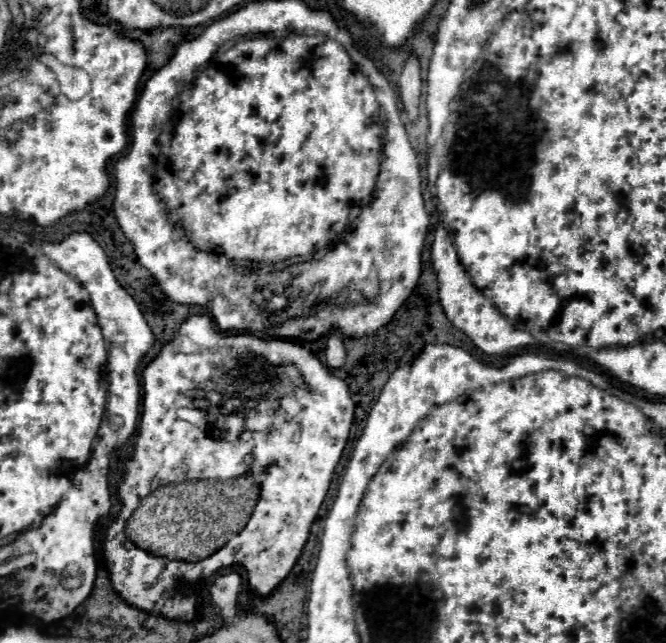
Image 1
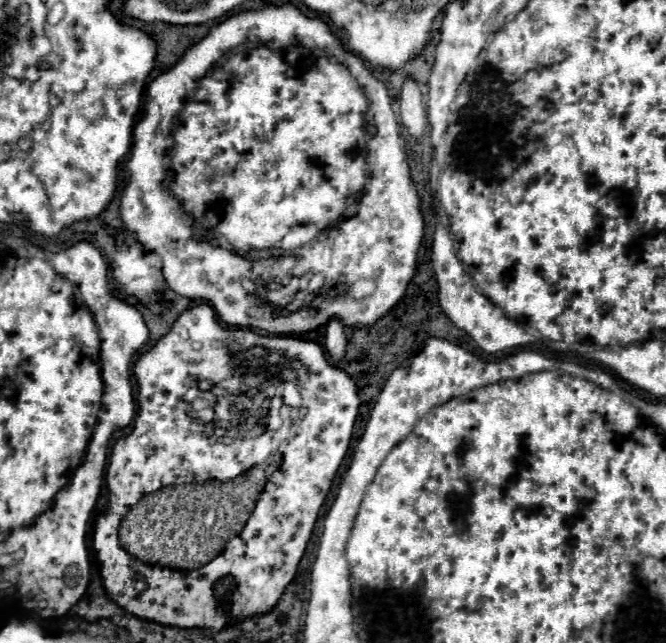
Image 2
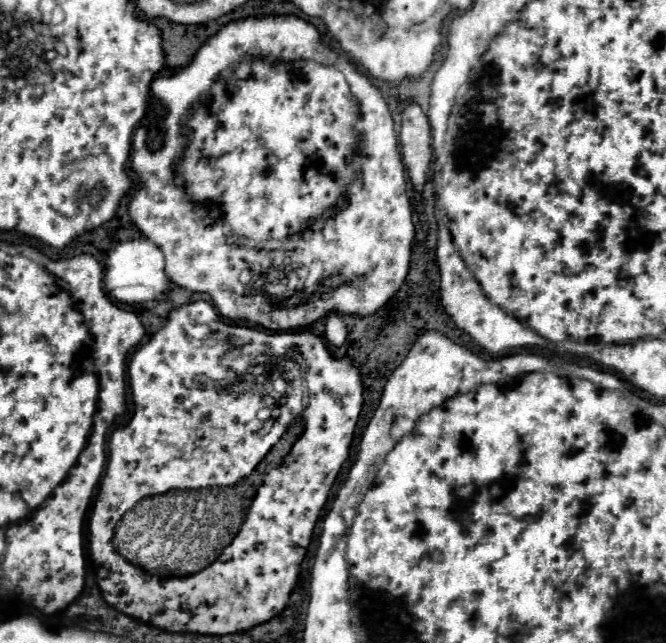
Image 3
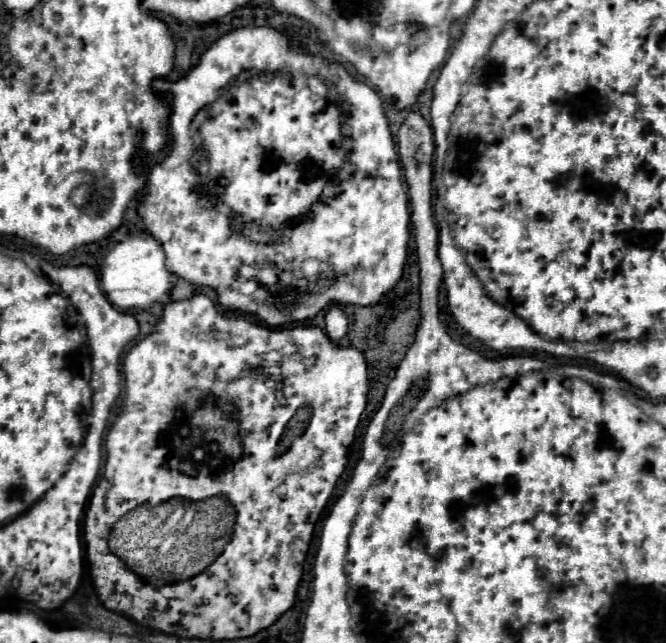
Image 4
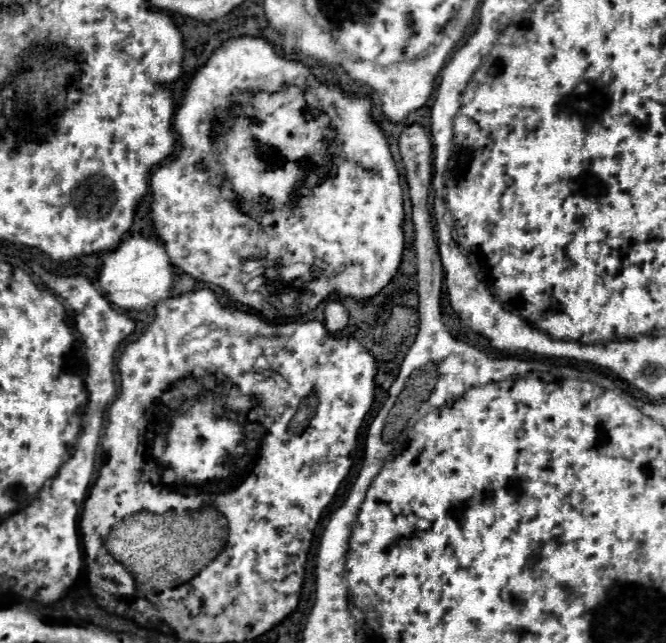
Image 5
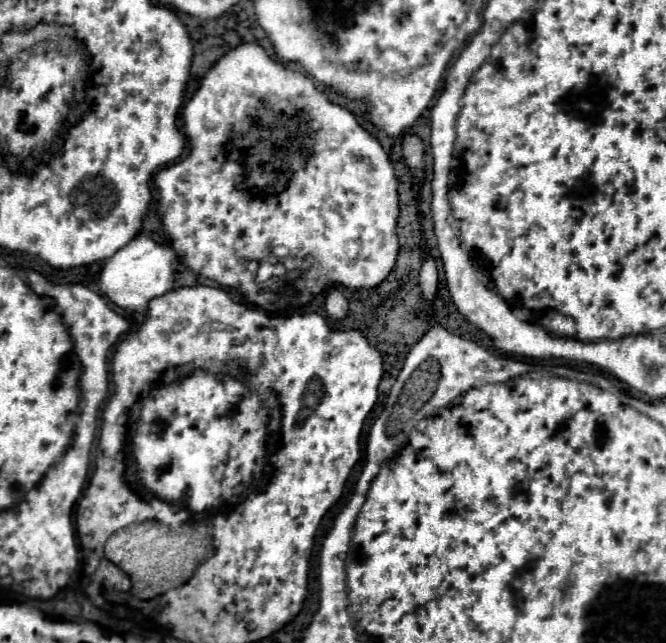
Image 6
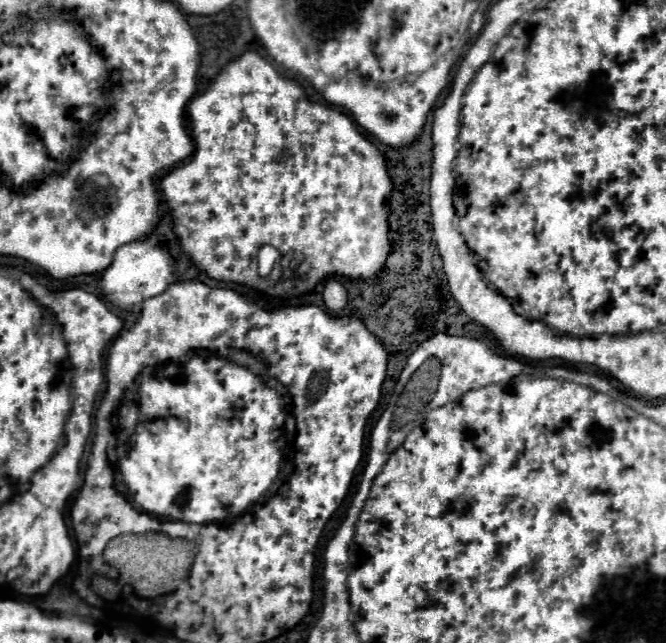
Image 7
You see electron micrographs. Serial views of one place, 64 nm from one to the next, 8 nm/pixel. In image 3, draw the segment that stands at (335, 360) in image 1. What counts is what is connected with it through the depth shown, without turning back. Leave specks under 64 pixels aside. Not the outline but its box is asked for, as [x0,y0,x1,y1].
[326,314,348,348]

